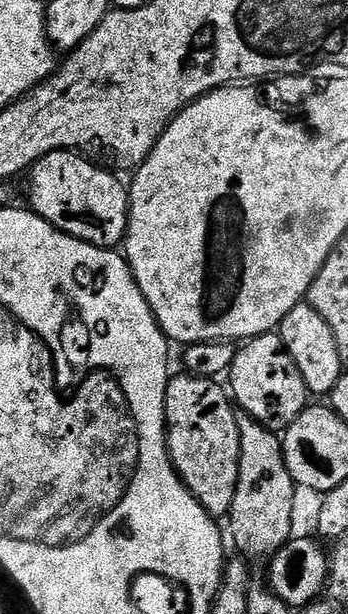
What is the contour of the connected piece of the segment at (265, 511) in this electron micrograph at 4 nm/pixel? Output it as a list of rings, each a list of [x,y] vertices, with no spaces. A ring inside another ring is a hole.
[[[244,412],[237,415],[237,427],[239,428],[239,480],[235,488],[235,500],[231,500],[231,508],[227,515],[227,523],[229,522],[229,530],[227,526],[227,534],[233,537],[233,546],[238,550],[240,557],[245,560],[249,558],[265,558],[264,560],[272,559],[274,554],[279,552],[279,548],[283,548],[289,543],[290,538],[294,537],[295,530],[293,530],[293,509],[297,506],[297,494],[299,495],[299,487],[293,481],[291,472],[287,472],[287,464],[285,463],[285,448],[283,445],[283,438],[276,430],[268,430],[263,424],[259,424],[254,418]]]

